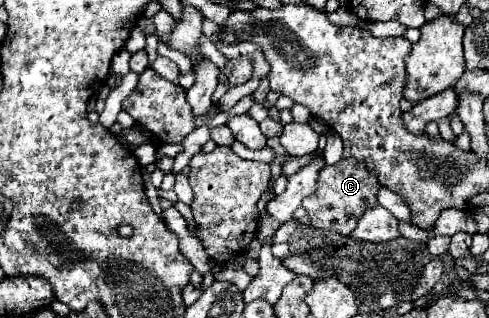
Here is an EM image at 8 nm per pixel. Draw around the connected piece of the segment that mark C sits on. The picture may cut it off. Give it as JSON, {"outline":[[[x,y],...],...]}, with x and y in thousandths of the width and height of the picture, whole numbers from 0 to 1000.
{"outline":[[[697,497],[689,516],[681,522],[665,522],[652,553],[648,553],[648,597],[628,616],[620,629],[620,654],[628,660],[632,698],[644,717],[661,717],[661,723],[681,723],[689,736],[714,742],[726,717],[726,704],[734,698],[734,686],[775,648],[771,635],[771,604],[779,597],[779,572],[775,560],[751,528],[751,516],[742,503],[726,503],[726,497]]]}

